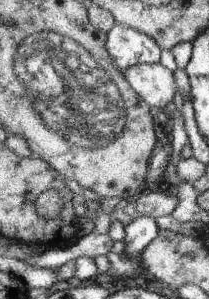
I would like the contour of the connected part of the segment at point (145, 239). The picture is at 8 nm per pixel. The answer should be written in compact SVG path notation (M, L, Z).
M142 215L137 219L132 219L129 224L124 227L125 249L124 255L129 255L133 258L138 258L140 253L145 249L145 246L157 235L157 228L152 217Z

